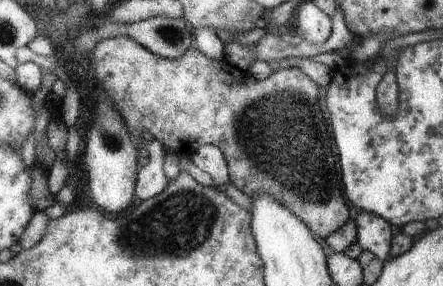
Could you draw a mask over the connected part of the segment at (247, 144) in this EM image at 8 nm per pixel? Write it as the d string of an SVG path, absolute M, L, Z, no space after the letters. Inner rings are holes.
M118 36L115 38L106 38L95 44L93 49L86 54L90 58L91 65L94 67L95 79L99 81L100 87L106 90L115 103L116 109L123 117L127 130L133 139L140 137L142 129L148 131L156 138L166 149L167 152L191 156L199 147L204 144L212 144L220 148L220 151L226 156L226 161L229 167L229 181L234 184L242 193L246 193L248 197L256 198L258 193L273 194L275 198L286 206L294 215L297 215L313 233L314 237L324 242L330 233L335 232L339 227L342 227L349 219L350 209L346 205L343 193L343 175L339 166L339 155L335 140L332 141L330 133L328 133L327 121L324 118L324 109L320 109L318 103L318 93L320 93L319 85L310 79L305 73L302 73L298 68L284 68L272 72L266 79L256 79L248 71L242 71L235 65L228 63L226 59L222 61L213 60L206 57L201 51L194 47L186 50L179 58L163 58L151 51L148 51L143 45L134 41L131 37Z

